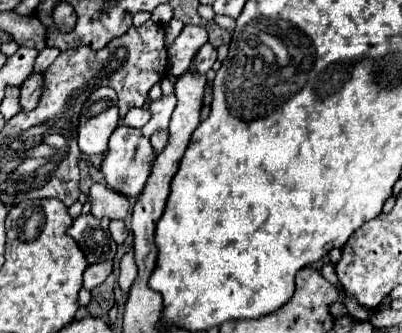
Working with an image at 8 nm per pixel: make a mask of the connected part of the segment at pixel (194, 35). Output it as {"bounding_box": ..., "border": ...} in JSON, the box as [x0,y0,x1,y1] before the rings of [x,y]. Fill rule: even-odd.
{"bounding_box":[169,25,207,75],"border":[[[185,25],[181,35],[173,41],[173,45],[169,47],[169,73],[171,75],[183,75],[189,65],[191,59],[195,57],[195,53],[207,43],[207,31],[205,27],[197,27],[197,25]]]}

